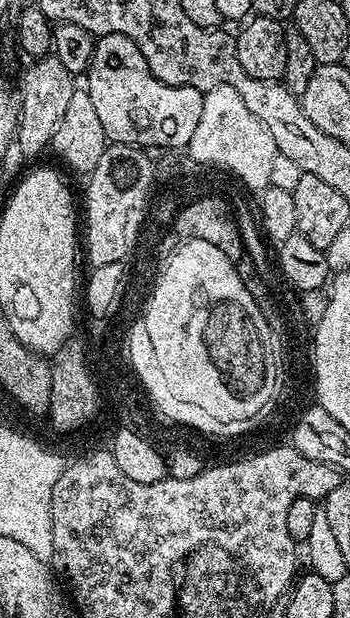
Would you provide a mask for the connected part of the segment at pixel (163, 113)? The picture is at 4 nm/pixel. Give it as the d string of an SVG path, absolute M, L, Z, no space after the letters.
M110 33L97 38L94 57L88 66L86 90L94 109L98 113L98 121L102 121L102 129L108 140L114 143L131 143L141 149L152 147L187 148L190 137L194 137L194 128L202 118L202 101L204 92L193 87L175 87L166 85L154 77L150 65L146 65L146 57L142 57L142 49L130 41L130 37Z

